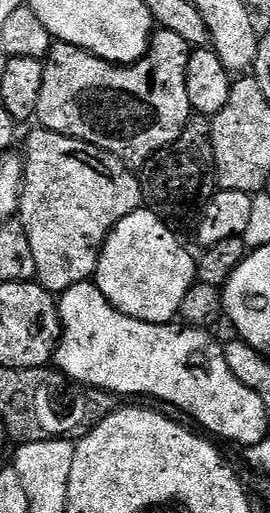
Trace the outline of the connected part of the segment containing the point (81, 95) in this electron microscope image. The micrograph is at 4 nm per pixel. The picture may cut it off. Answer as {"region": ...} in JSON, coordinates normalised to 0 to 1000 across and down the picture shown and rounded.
{"region":[[[593,55],[567,60],[548,97],[493,125],[411,125],[315,94],[270,86],[196,84],[159,119],[163,142],[141,175],[130,232],[144,248],[178,250],[233,265],[267,265],[322,281],[393,292],[463,324],[530,324],[574,296],[644,277],[681,255],[681,244],[715,224],[685,172],[685,133],[704,90],[659,66]]]}

